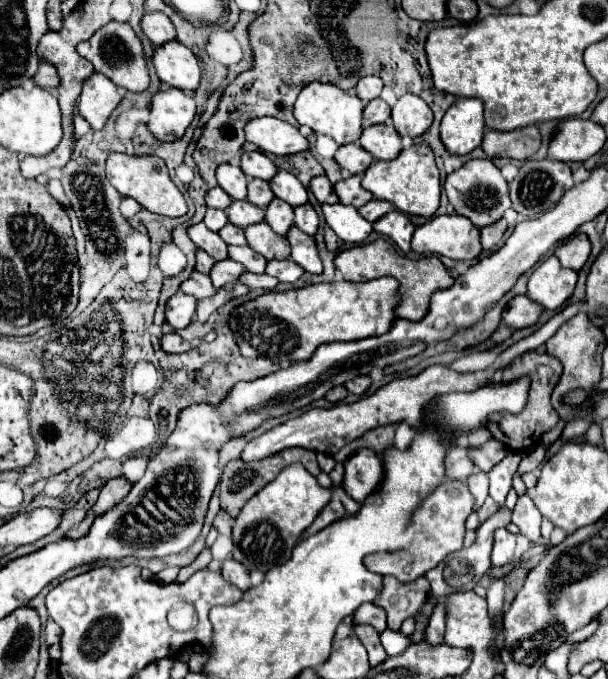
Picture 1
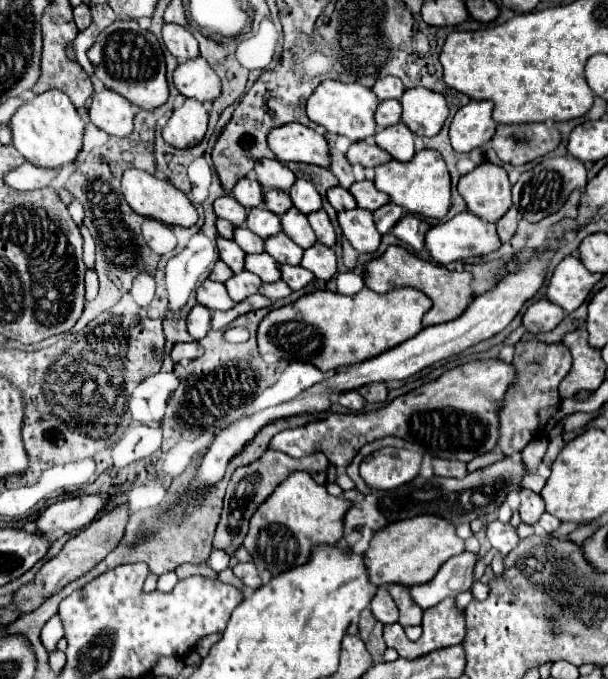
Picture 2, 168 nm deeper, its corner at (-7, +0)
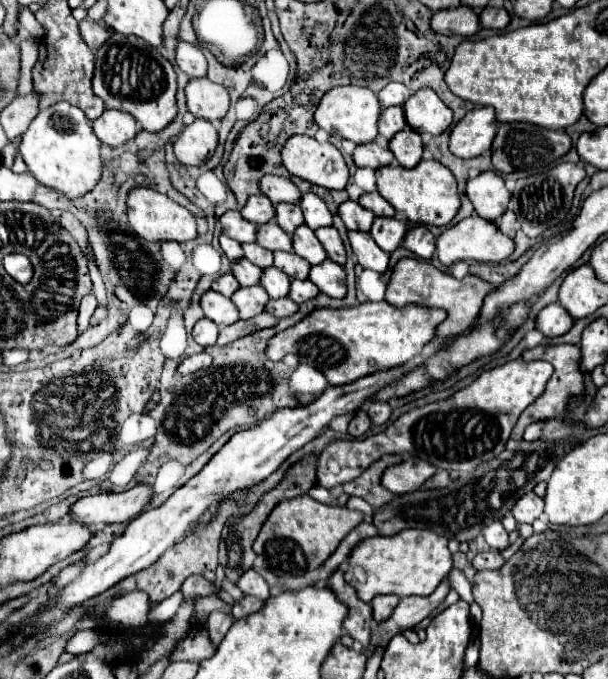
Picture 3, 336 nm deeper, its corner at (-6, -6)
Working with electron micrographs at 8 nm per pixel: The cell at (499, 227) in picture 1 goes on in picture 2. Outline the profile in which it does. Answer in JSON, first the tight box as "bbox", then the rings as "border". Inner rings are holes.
{"bbox":[496,206,520,242],"border":[[[512,206],[498,222],[496,222],[496,228],[498,228],[498,236],[502,242],[508,242],[514,232],[516,232],[516,226],[518,226],[518,220],[520,220],[520,212]]]}

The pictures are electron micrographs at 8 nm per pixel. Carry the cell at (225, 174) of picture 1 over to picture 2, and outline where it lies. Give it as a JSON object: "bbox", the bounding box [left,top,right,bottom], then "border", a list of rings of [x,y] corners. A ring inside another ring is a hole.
{"bbox":[232,176,264,210],"border":[[[244,176],[244,178],[240,178],[240,180],[236,182],[236,188],[232,190],[232,196],[234,196],[246,210],[250,210],[250,208],[256,208],[256,206],[262,204],[262,200],[264,200],[264,190],[262,190],[262,186],[260,186],[254,178]]]}

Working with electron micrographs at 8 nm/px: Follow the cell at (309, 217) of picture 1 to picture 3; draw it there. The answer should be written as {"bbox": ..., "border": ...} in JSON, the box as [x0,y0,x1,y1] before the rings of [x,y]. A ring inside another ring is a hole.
{"bbox":[315,226,347,266],"border":[[[329,226],[329,228],[319,228],[319,230],[315,230],[315,234],[317,234],[319,242],[323,244],[323,248],[327,250],[329,258],[331,258],[333,262],[337,262],[339,266],[345,266],[345,262],[347,262],[347,252],[345,252],[345,246],[343,246],[343,242],[341,242],[339,232],[337,232],[333,226]]]}

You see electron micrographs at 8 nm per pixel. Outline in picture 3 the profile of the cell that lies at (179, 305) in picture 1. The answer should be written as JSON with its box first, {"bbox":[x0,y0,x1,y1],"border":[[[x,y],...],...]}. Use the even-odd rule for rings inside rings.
{"bbox":[193,318,219,346],"border":[[[203,318],[203,320],[199,320],[197,324],[195,324],[195,328],[193,328],[193,338],[195,338],[195,342],[197,344],[201,344],[201,346],[213,346],[215,342],[217,342],[217,336],[219,336],[219,326],[215,326],[215,322],[211,322],[211,320],[207,320],[207,318]]]}

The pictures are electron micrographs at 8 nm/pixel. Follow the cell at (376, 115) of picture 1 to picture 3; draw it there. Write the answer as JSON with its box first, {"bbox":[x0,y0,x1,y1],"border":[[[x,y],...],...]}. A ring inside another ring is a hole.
{"bbox":[379,106,407,140],"border":[[[391,106],[391,108],[385,108],[381,112],[381,118],[379,118],[379,134],[385,136],[387,140],[391,140],[395,136],[395,132],[401,132],[405,126],[407,126],[407,122],[405,122],[403,108]]]}

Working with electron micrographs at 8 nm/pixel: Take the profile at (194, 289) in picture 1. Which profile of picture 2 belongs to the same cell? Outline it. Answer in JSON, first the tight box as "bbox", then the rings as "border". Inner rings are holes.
{"bbox":[196,280,234,310],"border":[[[204,280],[198,290],[196,290],[196,300],[198,304],[210,308],[210,310],[228,310],[234,306],[232,298],[228,296],[226,288],[222,282],[214,280]]]}

